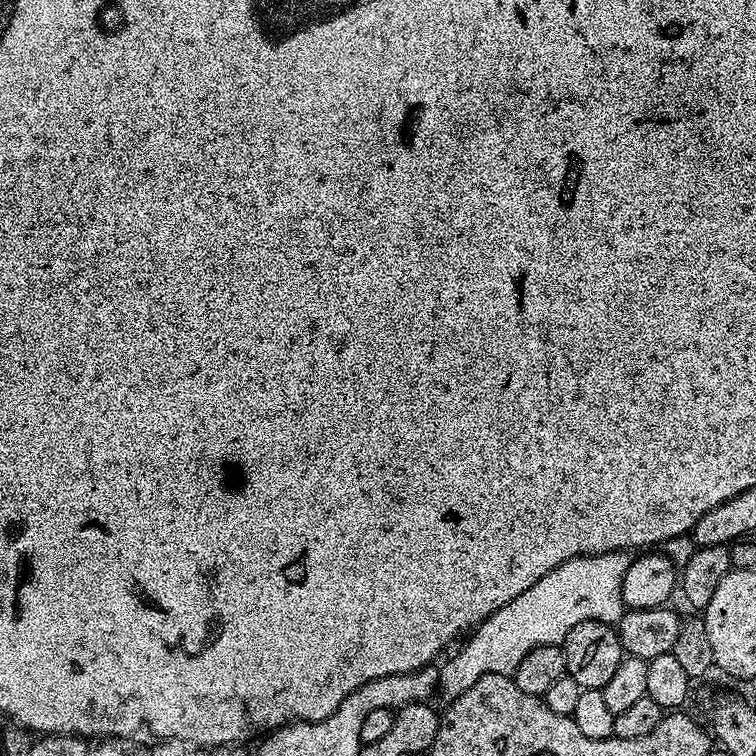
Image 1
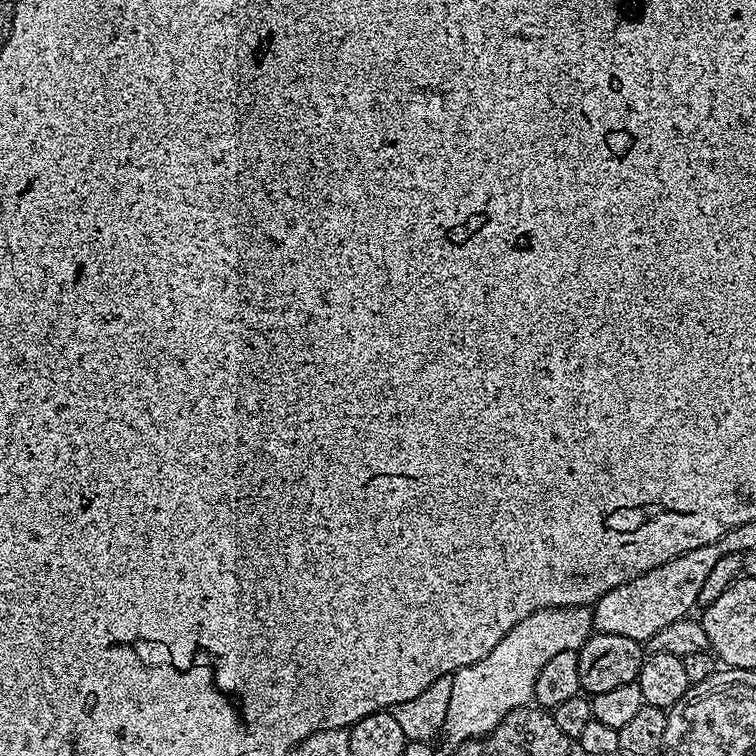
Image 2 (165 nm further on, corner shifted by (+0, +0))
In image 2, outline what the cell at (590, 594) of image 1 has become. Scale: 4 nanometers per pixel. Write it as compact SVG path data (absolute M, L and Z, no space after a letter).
M588 606L573 608L543 608L530 618L522 618L518 626L478 662L462 666L452 673L454 682L450 690L450 706L446 709L446 722L442 740L454 749L467 740L493 732L504 718L514 710L529 707L534 700L534 682L542 674L542 666L563 652L578 653L588 637L594 632L593 609Z

